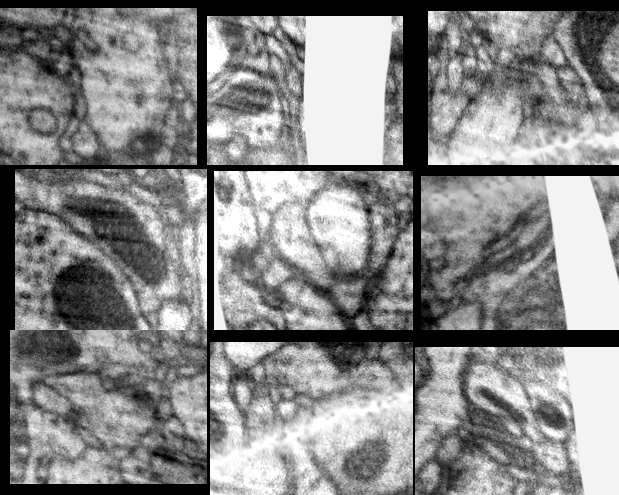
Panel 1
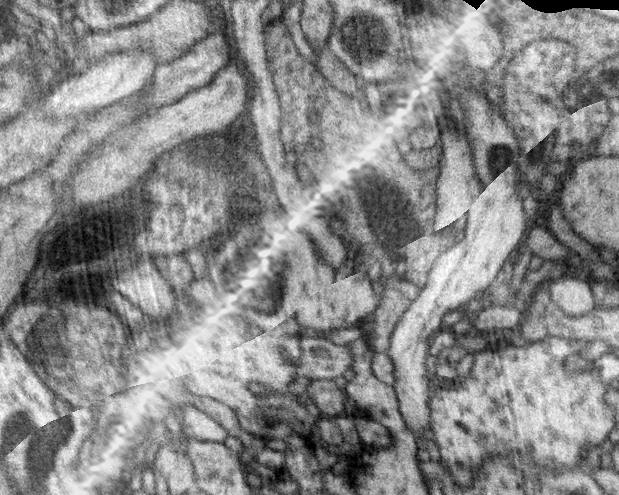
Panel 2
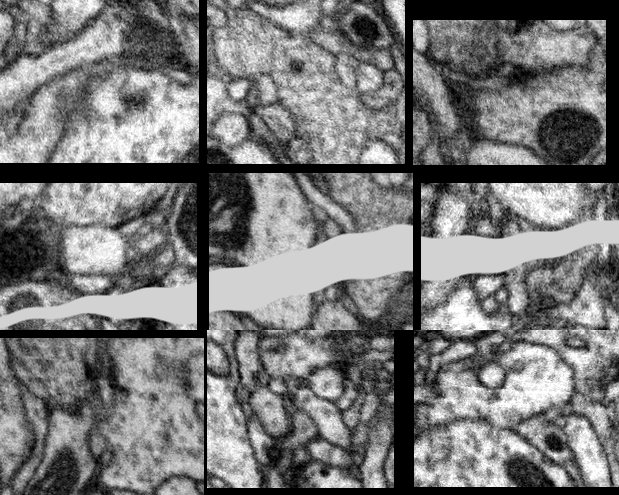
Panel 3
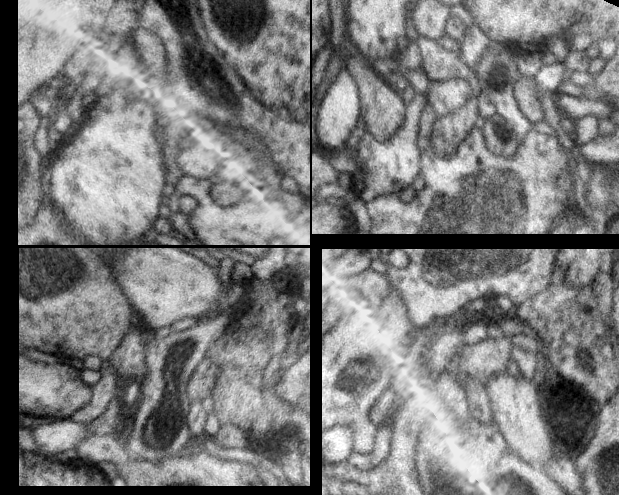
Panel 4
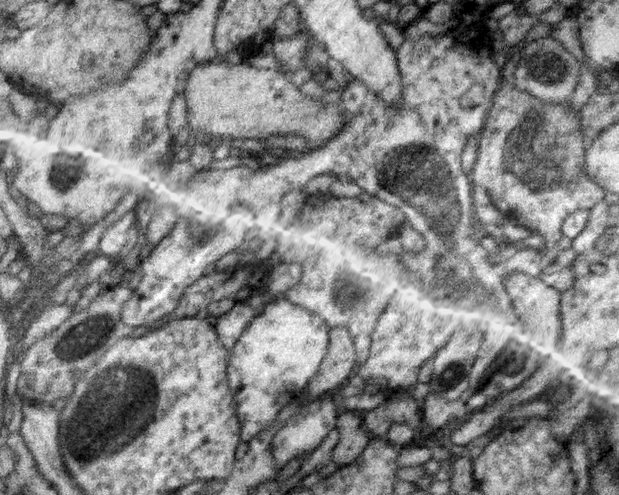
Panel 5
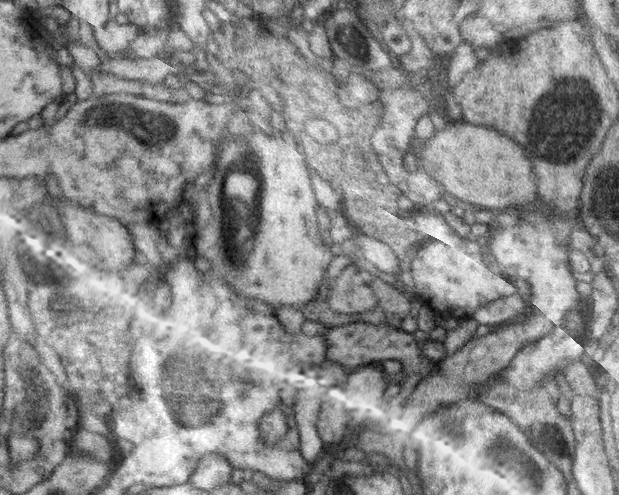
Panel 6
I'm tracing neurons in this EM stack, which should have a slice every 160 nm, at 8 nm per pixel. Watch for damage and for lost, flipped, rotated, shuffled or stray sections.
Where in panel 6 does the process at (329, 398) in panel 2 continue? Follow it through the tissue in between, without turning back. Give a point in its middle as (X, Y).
(333, 426)

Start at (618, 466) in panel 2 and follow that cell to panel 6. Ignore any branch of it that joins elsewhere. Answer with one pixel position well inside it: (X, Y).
(591, 469)

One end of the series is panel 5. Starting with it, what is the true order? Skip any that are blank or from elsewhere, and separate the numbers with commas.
5, 1, 4, 6, 3, 2

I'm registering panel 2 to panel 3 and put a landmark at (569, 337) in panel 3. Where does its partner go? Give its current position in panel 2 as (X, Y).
(606, 344)

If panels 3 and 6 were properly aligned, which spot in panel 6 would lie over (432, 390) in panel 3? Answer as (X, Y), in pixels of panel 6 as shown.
(445, 383)

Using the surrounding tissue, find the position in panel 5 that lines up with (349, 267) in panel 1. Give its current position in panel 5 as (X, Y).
(268, 376)

